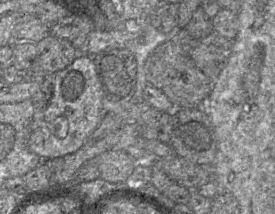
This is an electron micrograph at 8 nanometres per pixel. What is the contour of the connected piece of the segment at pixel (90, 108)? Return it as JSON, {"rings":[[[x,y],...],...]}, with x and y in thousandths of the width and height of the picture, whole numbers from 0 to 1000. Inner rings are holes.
{"rings":[[[295,252],[240,318],[196,346],[193,439],[160,514],[131,514],[105,589],[102,687],[156,748],[225,734],[280,706],[371,556],[378,435],[356,369],[335,262]]]}

